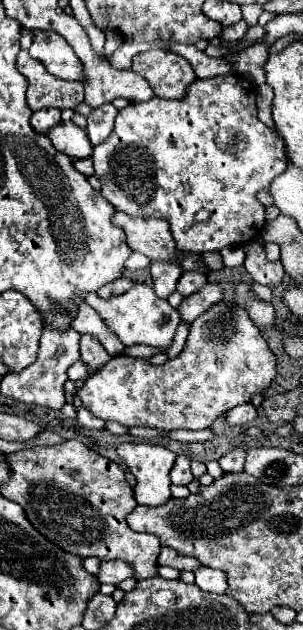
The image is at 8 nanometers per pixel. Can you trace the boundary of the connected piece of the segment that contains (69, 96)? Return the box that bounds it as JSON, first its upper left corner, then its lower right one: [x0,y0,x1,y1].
[18,51,84,111]

